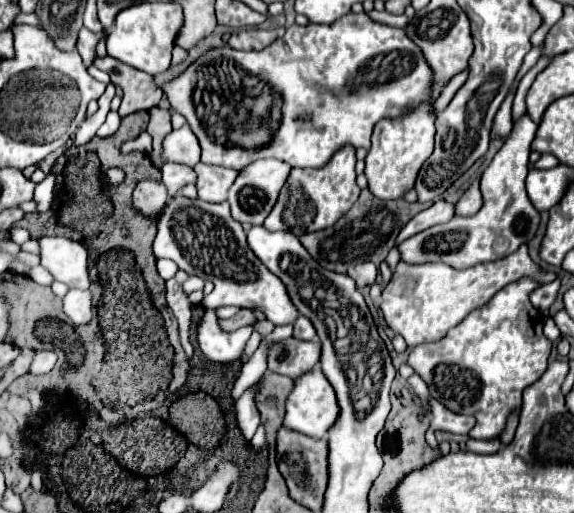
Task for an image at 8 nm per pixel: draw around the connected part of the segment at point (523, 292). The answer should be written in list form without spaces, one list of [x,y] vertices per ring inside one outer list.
[[[521,278],[501,288],[481,310],[471,312],[459,326],[451,328],[447,336],[435,344],[419,344],[411,350],[407,364],[425,380],[435,400],[459,414],[475,416],[475,434],[471,438],[495,440],[501,438],[511,414],[519,414],[523,406],[523,390],[537,382],[547,370],[547,360],[553,344],[543,334],[543,316],[531,304],[529,294],[541,284],[535,278]]]

